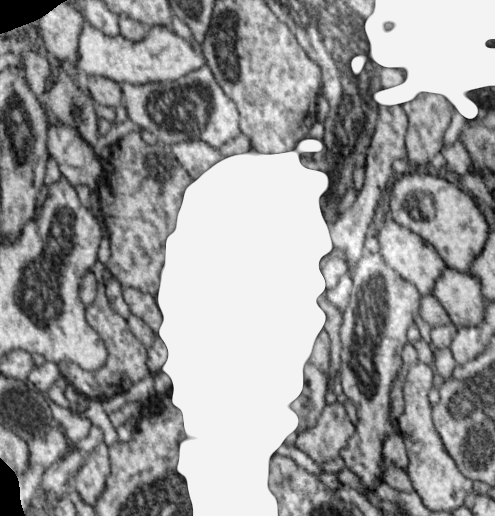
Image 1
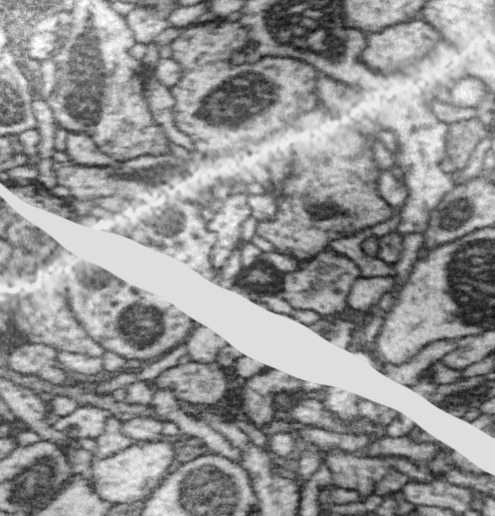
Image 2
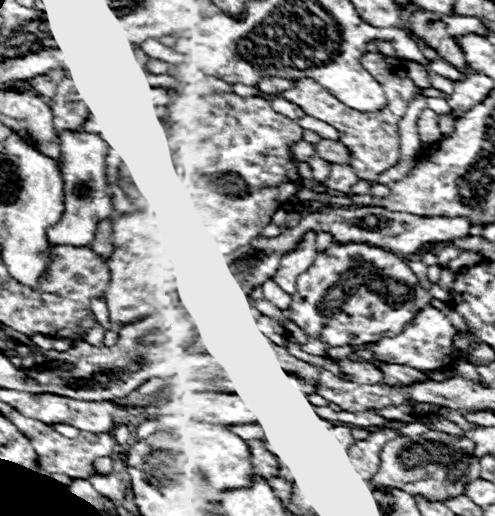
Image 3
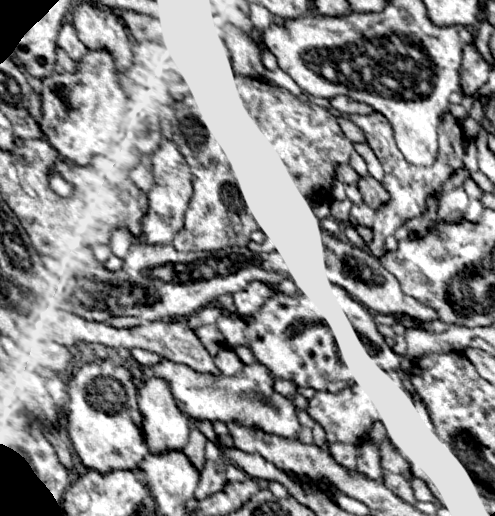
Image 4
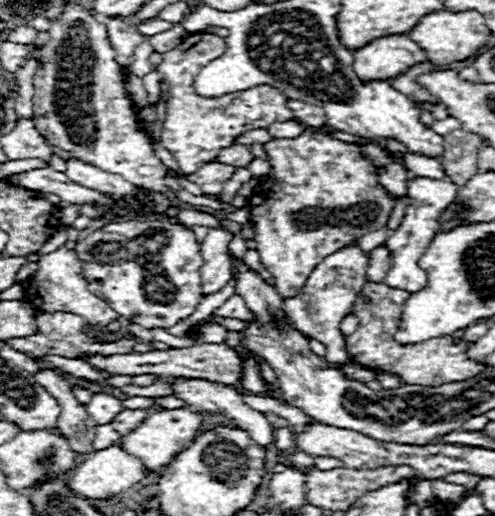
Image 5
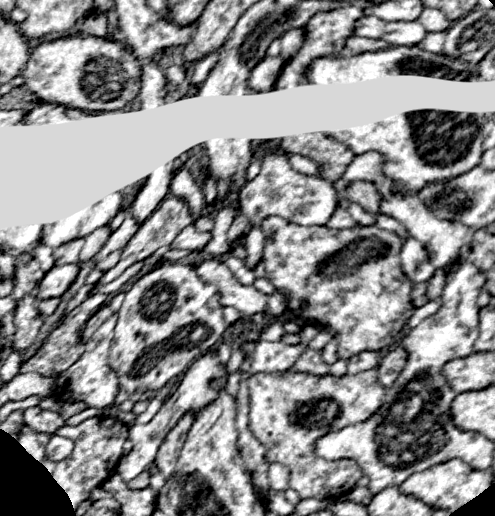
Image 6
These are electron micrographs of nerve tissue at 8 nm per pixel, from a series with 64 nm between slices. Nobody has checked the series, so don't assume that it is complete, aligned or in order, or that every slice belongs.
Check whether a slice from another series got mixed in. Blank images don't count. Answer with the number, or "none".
none

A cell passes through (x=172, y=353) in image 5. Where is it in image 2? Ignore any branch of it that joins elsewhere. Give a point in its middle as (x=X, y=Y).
(x=197, y=383)

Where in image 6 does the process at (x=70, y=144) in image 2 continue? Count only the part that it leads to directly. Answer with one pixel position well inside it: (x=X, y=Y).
(x=165, y=459)

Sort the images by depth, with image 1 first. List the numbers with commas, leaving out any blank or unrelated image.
1, 4, 3, 5, 6, 2

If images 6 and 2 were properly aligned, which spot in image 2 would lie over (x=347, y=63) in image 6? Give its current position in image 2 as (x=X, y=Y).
(x=426, y=334)

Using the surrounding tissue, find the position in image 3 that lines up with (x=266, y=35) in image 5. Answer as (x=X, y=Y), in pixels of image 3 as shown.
(x=326, y=34)

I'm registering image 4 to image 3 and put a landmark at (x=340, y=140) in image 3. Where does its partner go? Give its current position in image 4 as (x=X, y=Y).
(x=376, y=177)

